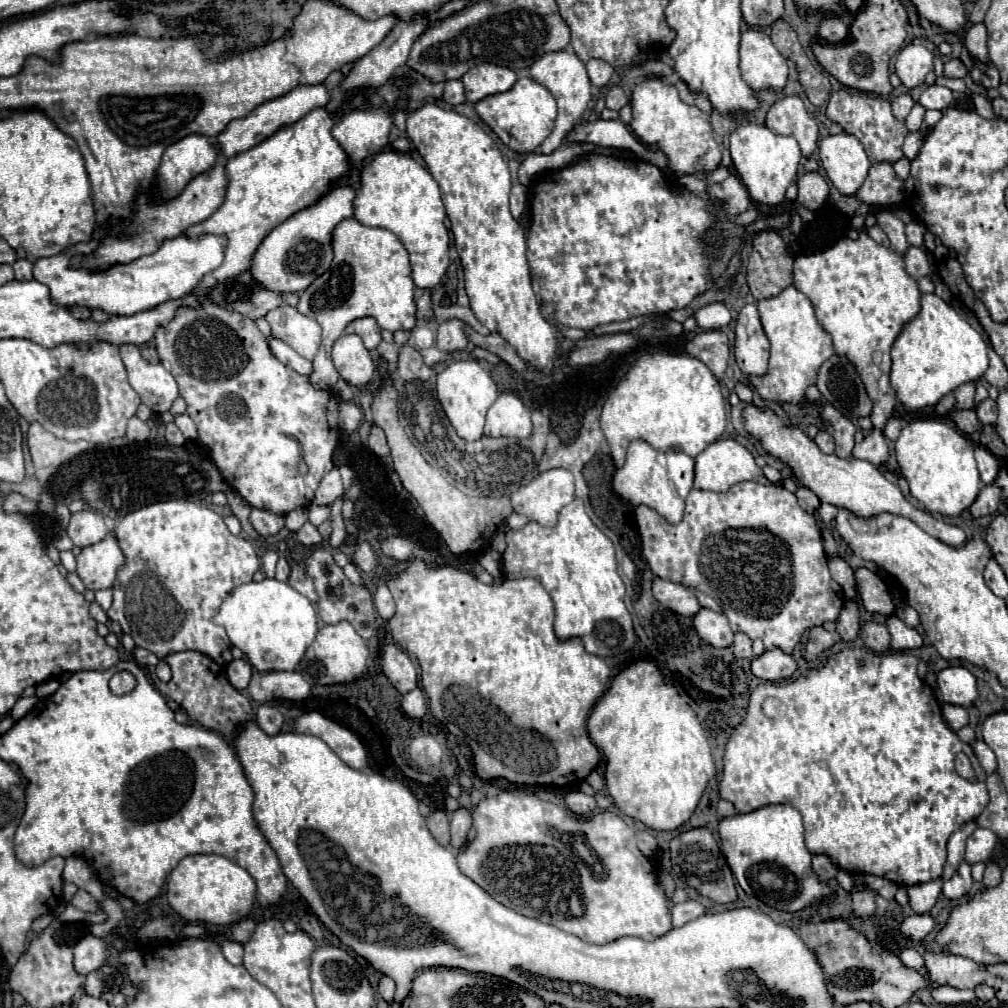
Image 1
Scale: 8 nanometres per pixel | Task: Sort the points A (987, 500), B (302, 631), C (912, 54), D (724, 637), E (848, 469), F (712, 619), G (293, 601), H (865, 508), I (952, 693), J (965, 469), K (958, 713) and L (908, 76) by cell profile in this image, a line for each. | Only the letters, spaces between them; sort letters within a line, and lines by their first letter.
A
B G
C L
D F
E H
I
J
K

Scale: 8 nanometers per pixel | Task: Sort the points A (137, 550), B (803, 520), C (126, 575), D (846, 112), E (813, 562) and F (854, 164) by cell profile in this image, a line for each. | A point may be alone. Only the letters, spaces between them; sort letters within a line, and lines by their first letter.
A C
B E
D
F

